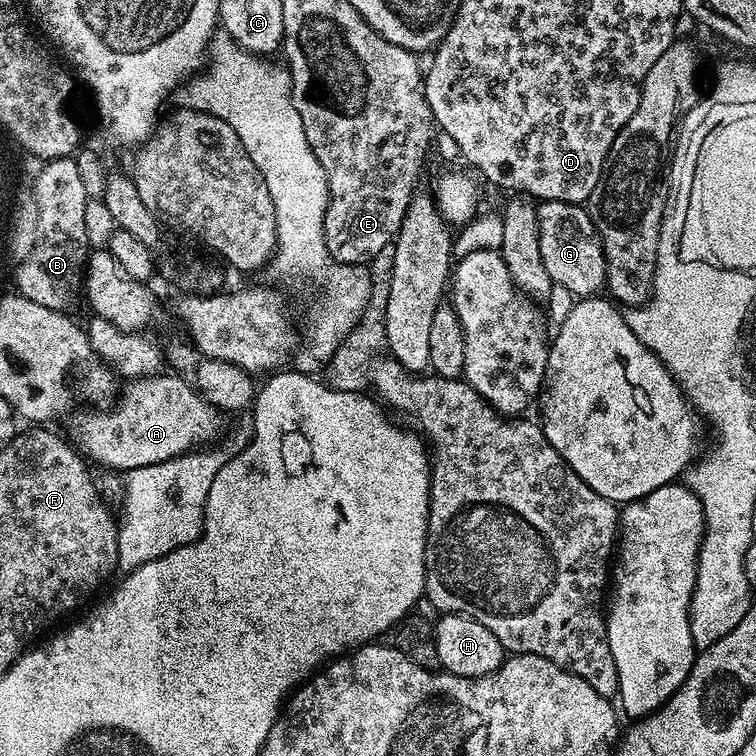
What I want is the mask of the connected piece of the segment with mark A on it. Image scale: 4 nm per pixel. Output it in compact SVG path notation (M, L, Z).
M164 375L129 379L125 383L128 385L125 388L123 385L118 399L107 410L73 411L67 417L67 435L74 441L75 447L89 461L97 460L123 474L138 466L150 466L154 462L185 456L215 441L212 439L224 428L225 413L208 402L205 395L199 394L182 377Z

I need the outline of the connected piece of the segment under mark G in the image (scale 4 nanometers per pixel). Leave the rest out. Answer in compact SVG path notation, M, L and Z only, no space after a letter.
M545 200L537 207L536 217L540 223L542 262L546 262L546 274L550 274L553 285L557 289L565 288L572 298L597 295L605 287L608 275L600 235L587 207Z

